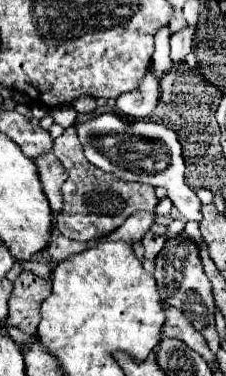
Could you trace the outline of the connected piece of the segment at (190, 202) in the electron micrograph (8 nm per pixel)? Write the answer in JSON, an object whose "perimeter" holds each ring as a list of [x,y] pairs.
{"perimeter":[[[101,114],[89,122],[75,124],[79,140],[83,142],[85,156],[97,168],[115,174],[127,182],[145,182],[151,186],[163,186],[175,208],[191,222],[201,222],[201,200],[185,184],[185,162],[181,156],[181,144],[177,134],[155,122],[127,122],[117,114]]]}

